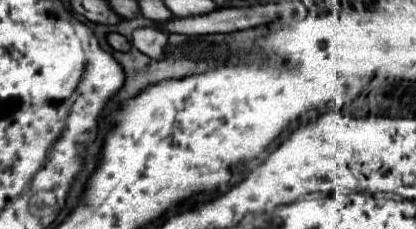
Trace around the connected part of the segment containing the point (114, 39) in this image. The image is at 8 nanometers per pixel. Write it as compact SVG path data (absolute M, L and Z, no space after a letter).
M116 32L108 34L108 44L110 44L114 50L118 50L118 52L128 52L128 50L130 50L128 38L122 36L122 34L116 34Z

